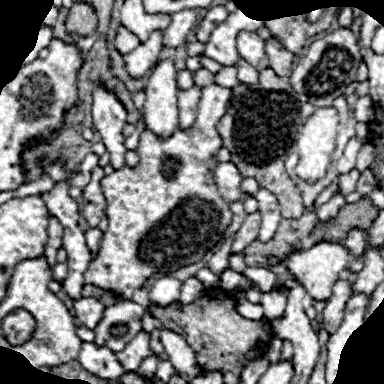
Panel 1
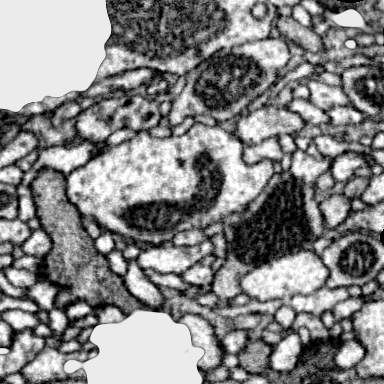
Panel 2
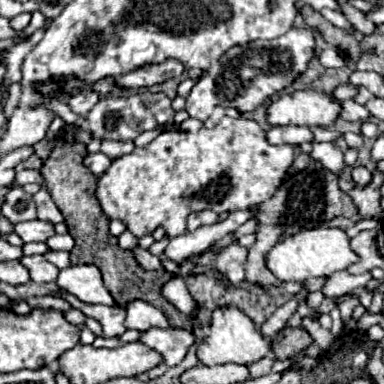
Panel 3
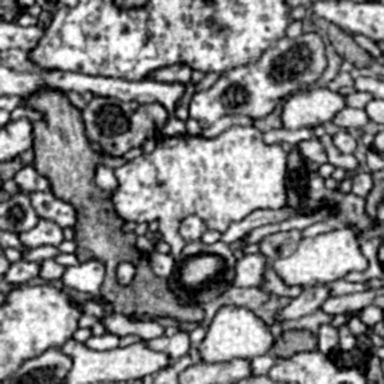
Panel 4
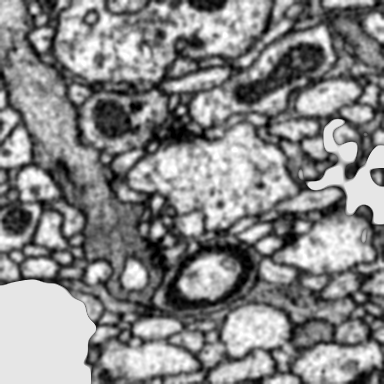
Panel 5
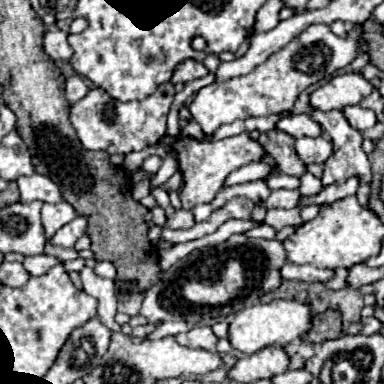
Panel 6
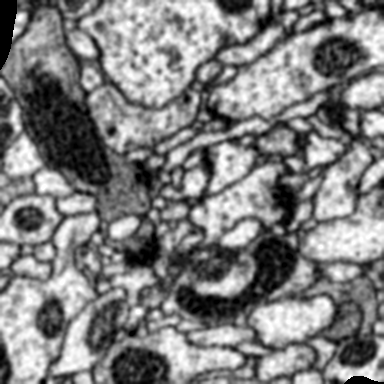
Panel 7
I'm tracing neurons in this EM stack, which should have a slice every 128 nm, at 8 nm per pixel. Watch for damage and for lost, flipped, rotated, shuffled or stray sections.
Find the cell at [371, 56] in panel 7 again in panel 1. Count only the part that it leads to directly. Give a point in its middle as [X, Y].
[109, 114]

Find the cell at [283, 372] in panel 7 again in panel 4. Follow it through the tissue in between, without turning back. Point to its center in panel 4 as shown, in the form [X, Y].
[200, 377]

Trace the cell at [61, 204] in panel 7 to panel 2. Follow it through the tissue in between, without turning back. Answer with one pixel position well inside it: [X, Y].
[16, 231]

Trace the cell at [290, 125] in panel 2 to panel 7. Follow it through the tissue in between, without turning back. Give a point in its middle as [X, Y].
[371, 92]

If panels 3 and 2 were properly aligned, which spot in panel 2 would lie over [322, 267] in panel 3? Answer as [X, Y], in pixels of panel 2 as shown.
[304, 282]

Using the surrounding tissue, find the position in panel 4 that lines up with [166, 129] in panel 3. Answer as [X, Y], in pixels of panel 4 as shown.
[166, 136]

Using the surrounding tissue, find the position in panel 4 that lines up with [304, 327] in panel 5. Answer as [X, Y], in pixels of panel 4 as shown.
[297, 333]

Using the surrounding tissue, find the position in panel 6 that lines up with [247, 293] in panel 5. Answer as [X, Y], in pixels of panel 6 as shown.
[247, 292]

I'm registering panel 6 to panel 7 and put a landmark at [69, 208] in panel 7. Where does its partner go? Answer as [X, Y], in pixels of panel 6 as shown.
[58, 215]

